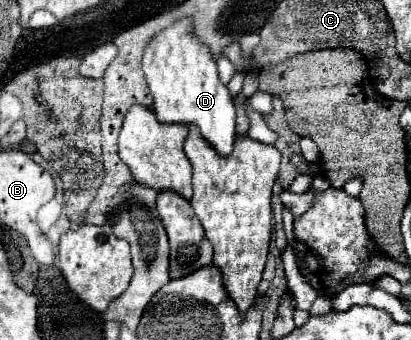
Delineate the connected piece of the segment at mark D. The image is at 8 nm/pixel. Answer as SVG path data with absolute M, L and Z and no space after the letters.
M181 18L155 34L143 52L143 72L153 96L153 110L161 122L197 124L205 140L219 152L229 154L235 138L235 106L227 86L219 80L211 48L195 36L193 18Z

